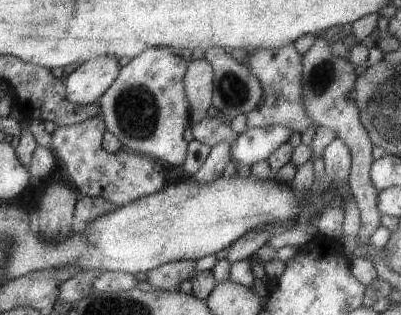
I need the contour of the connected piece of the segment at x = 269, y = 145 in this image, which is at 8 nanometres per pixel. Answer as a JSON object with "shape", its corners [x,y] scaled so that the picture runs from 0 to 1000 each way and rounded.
{"shape":[[[711,397],[613,410],[579,460],[576,511],[626,533],[631,517],[666,508],[696,460],[718,454],[728,425],[731,410]]]}

